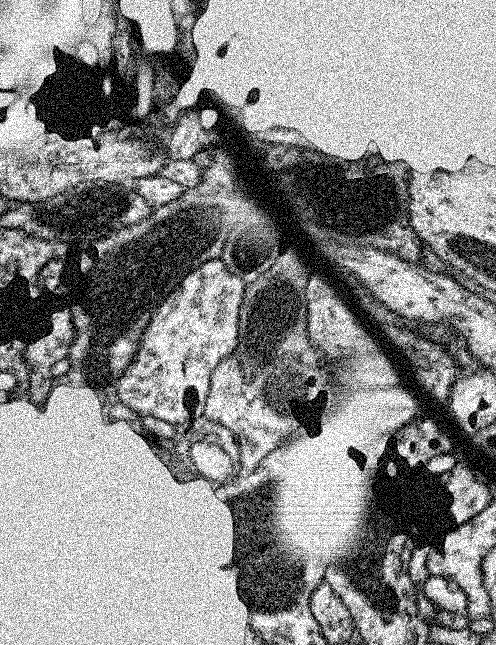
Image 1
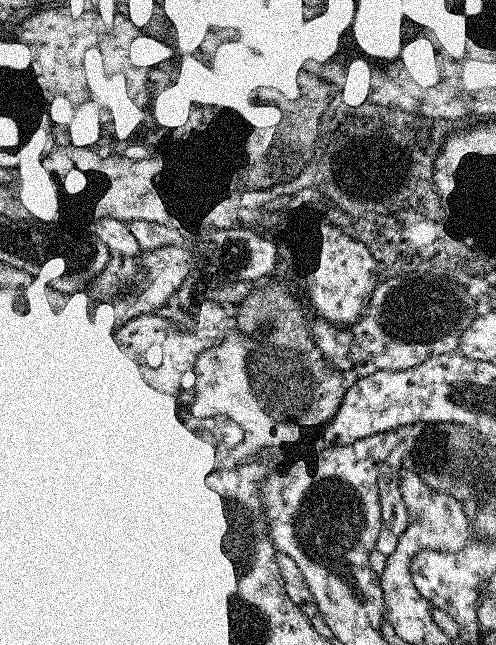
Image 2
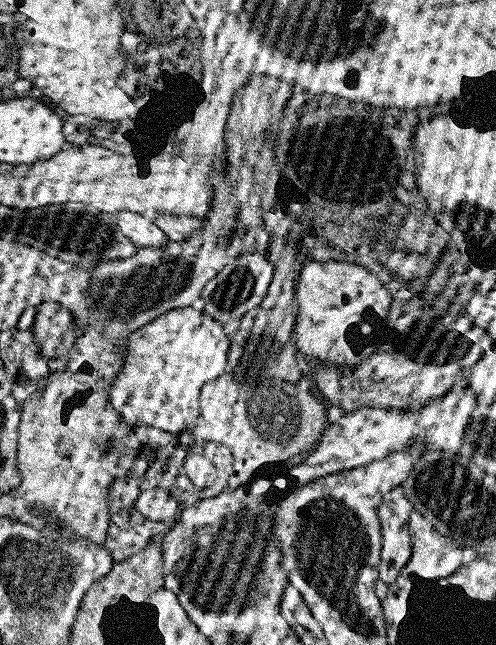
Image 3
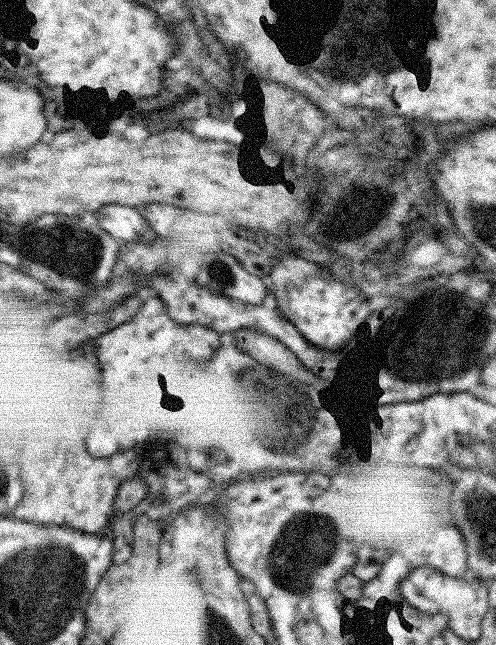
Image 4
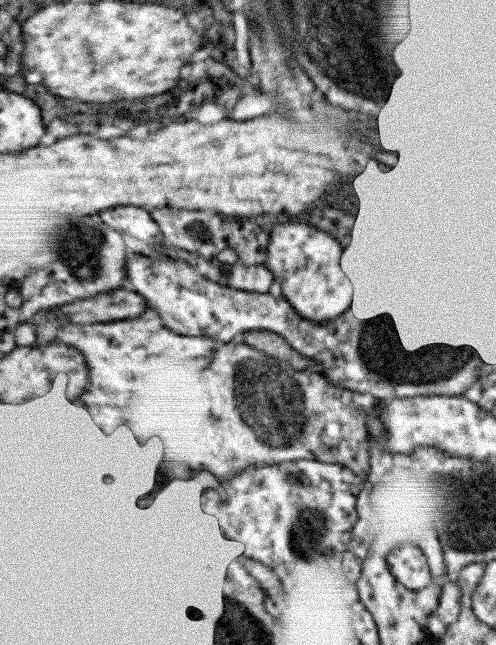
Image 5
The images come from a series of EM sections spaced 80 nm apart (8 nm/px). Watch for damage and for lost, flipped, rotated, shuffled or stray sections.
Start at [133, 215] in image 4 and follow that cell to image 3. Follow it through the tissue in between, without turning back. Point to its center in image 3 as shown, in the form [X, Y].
[142, 231]

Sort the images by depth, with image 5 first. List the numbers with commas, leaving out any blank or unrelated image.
5, 4, 2, 3, 1

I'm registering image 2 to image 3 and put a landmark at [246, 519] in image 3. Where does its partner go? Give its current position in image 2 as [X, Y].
[248, 494]

